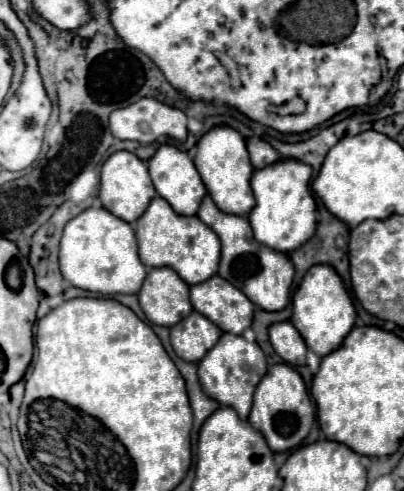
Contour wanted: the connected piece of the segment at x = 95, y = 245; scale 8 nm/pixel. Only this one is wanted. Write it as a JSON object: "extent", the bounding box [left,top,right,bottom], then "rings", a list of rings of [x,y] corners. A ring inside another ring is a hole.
{"extent":[59,208,147,294],"rings":[[[87,208],[69,220],[61,238],[59,264],[65,280],[77,288],[99,294],[137,294],[147,276],[147,266],[137,254],[137,240],[131,224],[105,208]]]}

